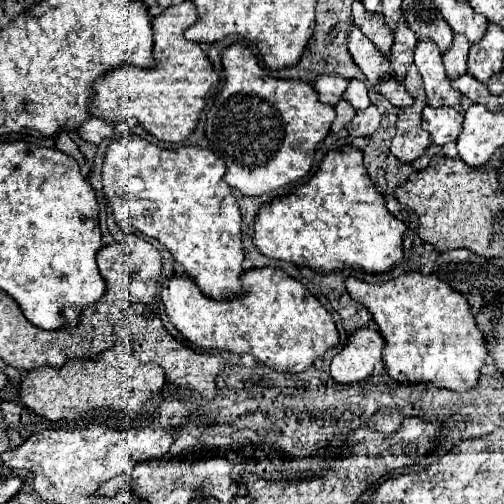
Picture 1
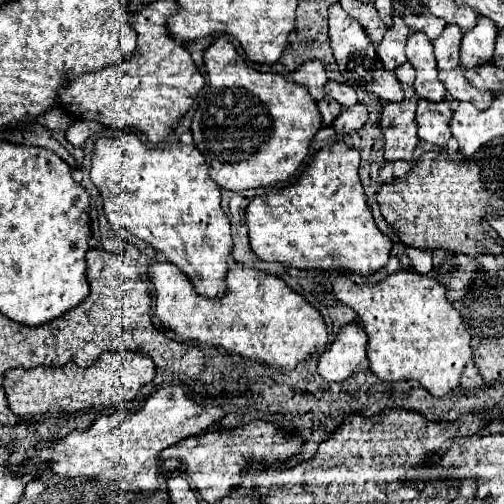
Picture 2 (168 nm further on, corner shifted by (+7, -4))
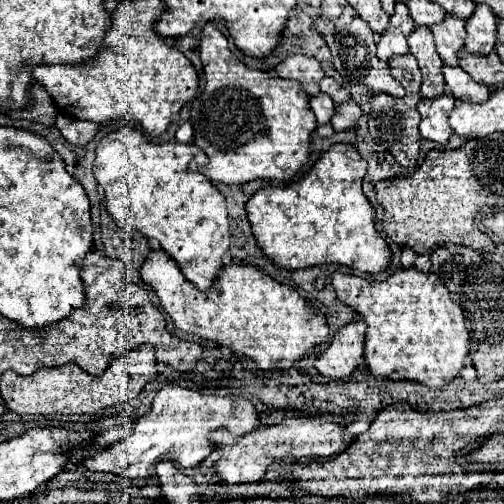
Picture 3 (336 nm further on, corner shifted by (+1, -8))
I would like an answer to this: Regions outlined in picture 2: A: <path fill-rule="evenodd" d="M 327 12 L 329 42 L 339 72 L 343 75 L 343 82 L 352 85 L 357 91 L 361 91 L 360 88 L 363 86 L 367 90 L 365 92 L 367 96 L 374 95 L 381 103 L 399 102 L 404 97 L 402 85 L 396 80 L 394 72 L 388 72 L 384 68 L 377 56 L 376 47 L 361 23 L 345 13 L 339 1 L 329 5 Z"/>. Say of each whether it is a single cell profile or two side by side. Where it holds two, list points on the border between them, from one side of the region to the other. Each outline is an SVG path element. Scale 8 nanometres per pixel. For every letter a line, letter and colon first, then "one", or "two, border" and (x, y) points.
A: one

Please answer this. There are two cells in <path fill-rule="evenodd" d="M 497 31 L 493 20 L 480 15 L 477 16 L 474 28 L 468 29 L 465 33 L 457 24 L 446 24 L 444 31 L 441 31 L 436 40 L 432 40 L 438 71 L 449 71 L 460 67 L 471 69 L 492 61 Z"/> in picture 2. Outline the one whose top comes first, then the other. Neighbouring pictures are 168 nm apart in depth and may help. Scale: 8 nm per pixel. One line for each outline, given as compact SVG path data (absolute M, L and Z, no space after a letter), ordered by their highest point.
M477 16L474 28L463 34L460 44L460 65L471 69L492 61L497 38L497 26L487 16Z
M446 24L444 31L432 40L438 71L460 68L460 44L464 32L457 24Z

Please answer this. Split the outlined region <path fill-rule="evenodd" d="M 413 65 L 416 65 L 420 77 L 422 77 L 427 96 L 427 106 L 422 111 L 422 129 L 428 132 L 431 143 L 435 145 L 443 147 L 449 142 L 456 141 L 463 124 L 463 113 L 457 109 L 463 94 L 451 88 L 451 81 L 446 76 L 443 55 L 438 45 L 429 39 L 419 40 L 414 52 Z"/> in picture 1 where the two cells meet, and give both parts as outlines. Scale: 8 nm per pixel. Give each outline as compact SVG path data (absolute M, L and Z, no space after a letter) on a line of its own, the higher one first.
M429 39L418 41L413 65L416 65L422 77L427 106L432 108L460 106L463 94L451 88L451 81L448 80L443 65L443 55L435 42Z
M425 106L422 111L421 125L428 132L431 143L443 147L458 139L463 124L463 113L457 107Z

